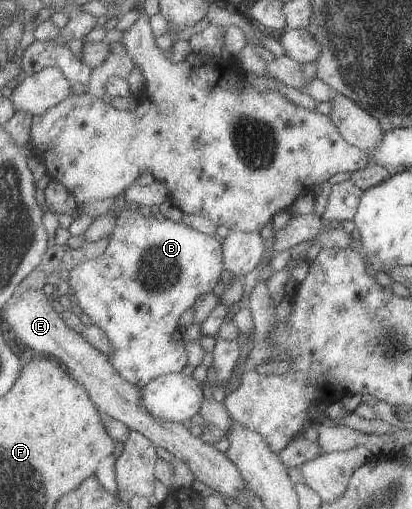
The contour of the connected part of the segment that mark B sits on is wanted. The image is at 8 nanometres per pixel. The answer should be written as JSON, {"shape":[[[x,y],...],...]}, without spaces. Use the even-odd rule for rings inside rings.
{"shape":[[[124,209],[118,215],[107,251],[71,269],[68,283],[75,307],[105,331],[110,343],[111,355],[108,356],[127,382],[143,389],[157,377],[180,373],[189,364],[185,342],[182,339],[173,341],[173,333],[182,325],[182,316],[196,306],[199,297],[206,296],[221,283],[226,261],[225,249],[219,241],[219,238],[200,233],[181,220],[159,221],[155,215],[145,217],[137,210]]]}

